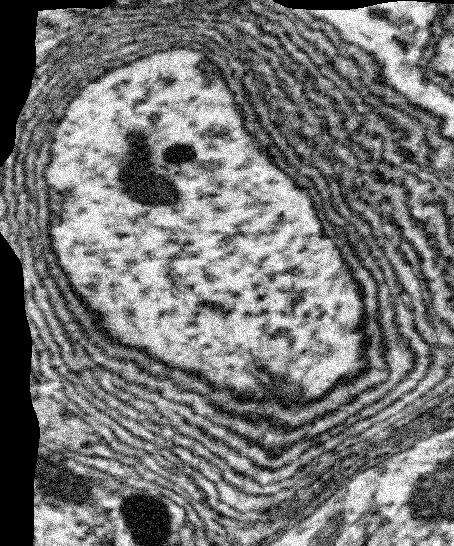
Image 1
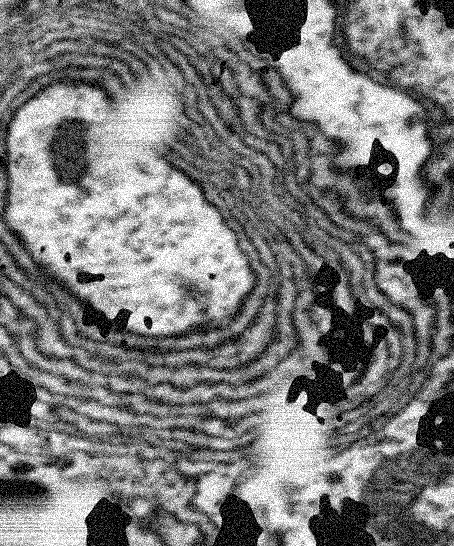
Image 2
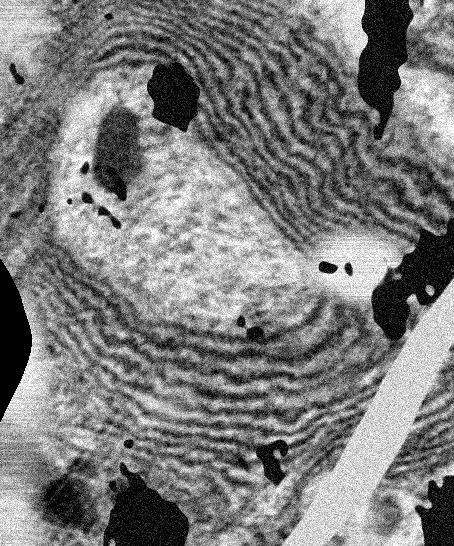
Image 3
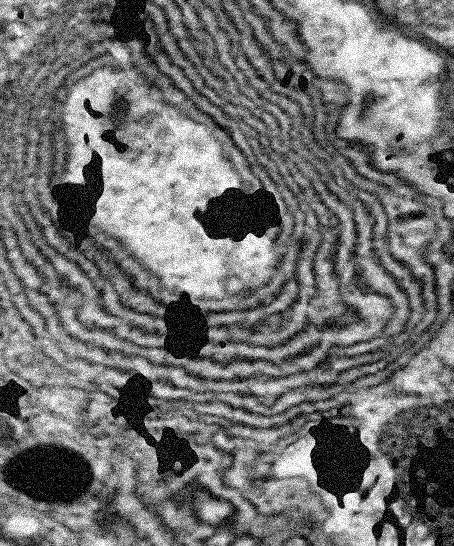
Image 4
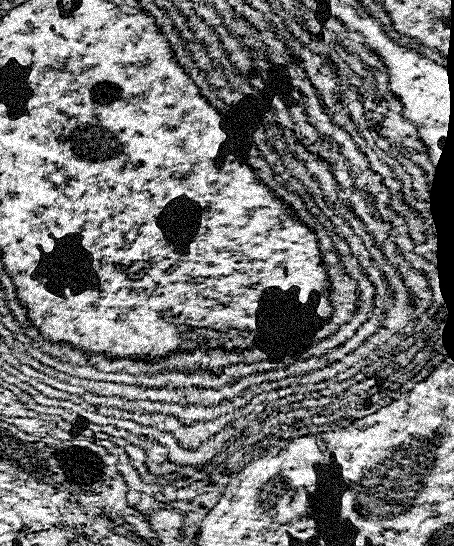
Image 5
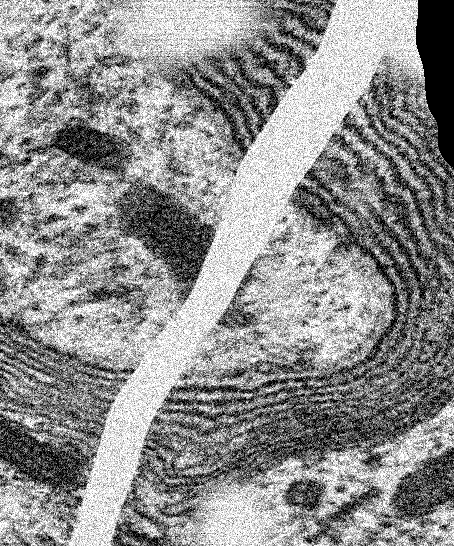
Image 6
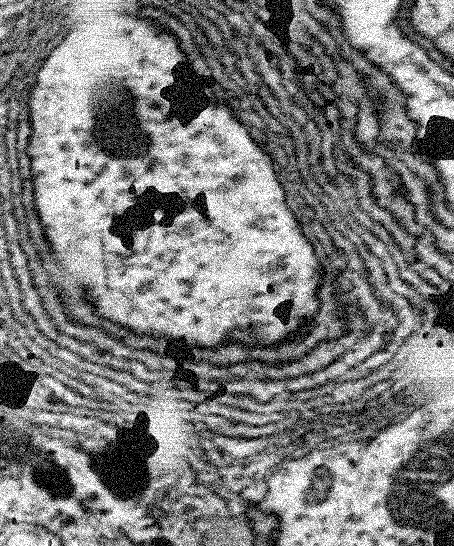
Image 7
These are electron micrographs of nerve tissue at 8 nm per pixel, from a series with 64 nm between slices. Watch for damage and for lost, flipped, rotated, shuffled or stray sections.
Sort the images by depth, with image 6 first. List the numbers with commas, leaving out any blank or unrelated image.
6, 5, 1, 7, 3, 2, 4

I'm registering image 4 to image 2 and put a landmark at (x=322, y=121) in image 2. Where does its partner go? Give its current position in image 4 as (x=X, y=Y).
(x=352, y=72)

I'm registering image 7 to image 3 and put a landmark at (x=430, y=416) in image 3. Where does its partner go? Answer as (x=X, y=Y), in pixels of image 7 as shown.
(x=368, y=377)

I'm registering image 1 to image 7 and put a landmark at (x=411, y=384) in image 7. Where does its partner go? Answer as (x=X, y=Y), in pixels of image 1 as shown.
(x=425, y=415)

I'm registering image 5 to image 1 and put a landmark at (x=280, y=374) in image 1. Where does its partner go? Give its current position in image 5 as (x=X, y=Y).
(x=203, y=310)

